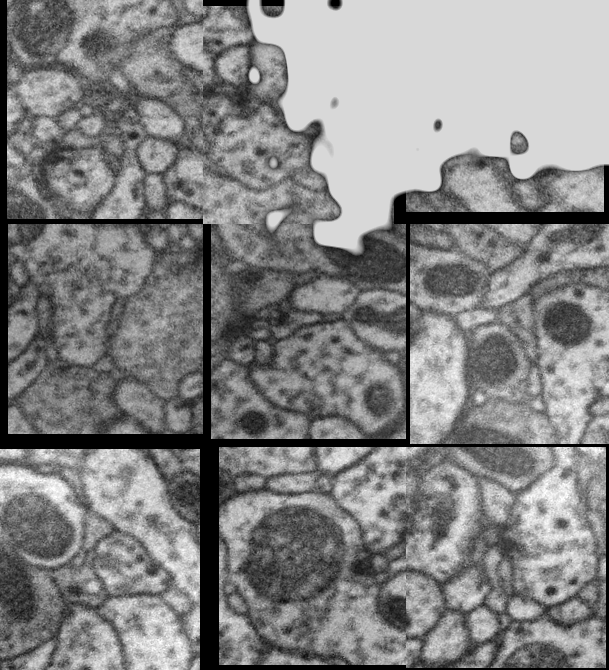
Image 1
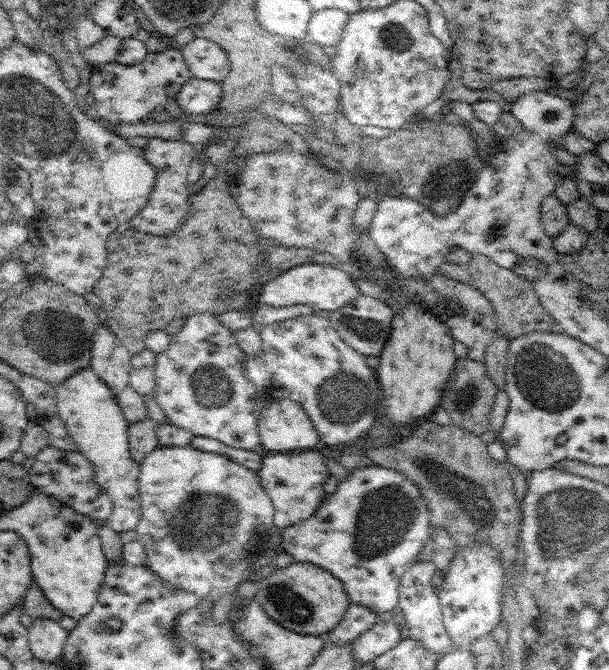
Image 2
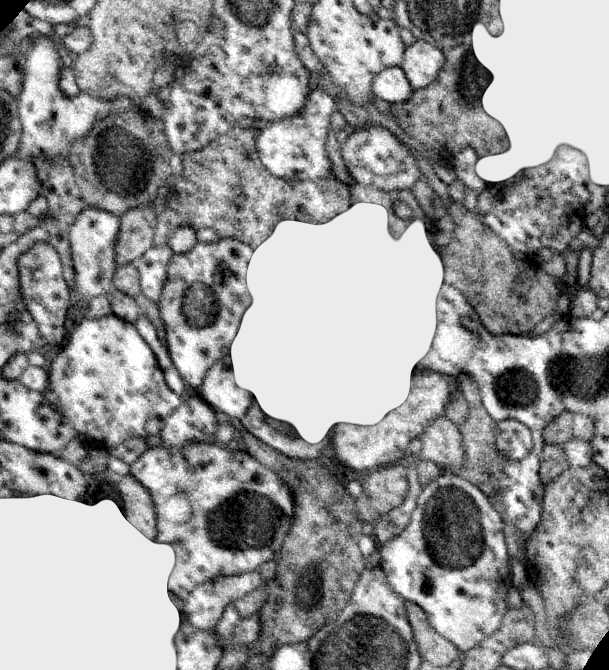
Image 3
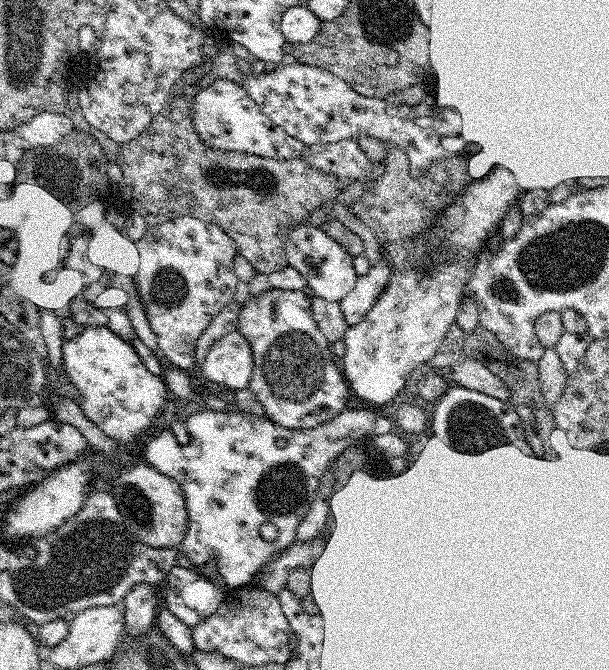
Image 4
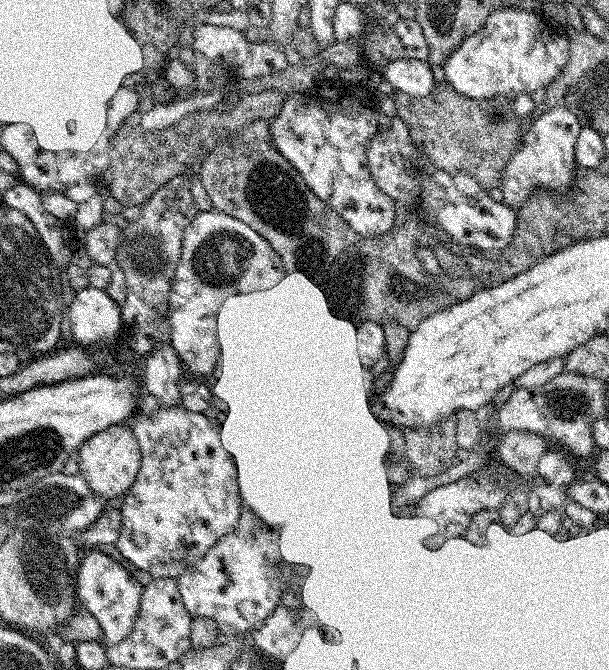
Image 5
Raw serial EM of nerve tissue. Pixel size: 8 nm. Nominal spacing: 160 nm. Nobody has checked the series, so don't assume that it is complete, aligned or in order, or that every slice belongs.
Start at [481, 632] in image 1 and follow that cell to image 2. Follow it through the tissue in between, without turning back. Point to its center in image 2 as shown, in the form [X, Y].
[384, 636]

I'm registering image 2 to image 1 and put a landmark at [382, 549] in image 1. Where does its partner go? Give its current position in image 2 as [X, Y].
[293, 542]

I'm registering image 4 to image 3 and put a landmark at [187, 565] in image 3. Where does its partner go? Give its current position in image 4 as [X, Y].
[234, 550]

